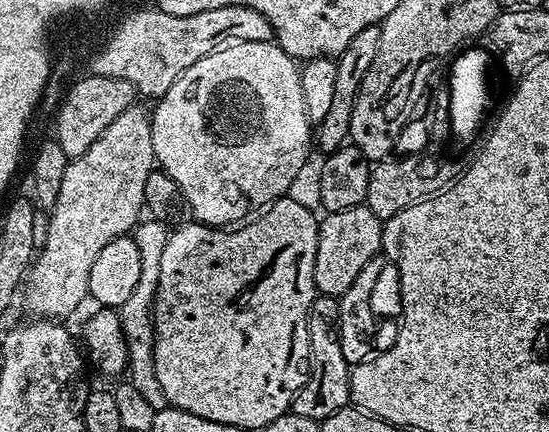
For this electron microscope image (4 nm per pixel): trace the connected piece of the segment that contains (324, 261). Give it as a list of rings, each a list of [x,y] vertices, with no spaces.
[[[362,204],[347,208],[343,212],[326,213],[317,228],[317,251],[315,252],[315,284],[317,294],[326,298],[337,298],[351,288],[355,276],[363,272],[367,260],[382,253],[382,219],[375,216],[368,206]]]

